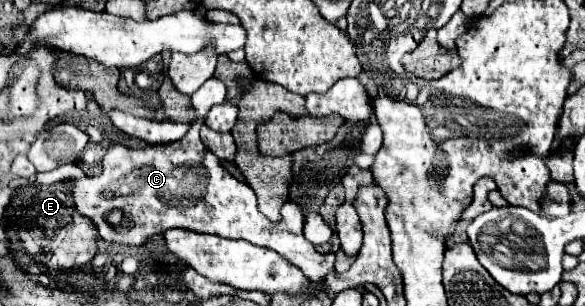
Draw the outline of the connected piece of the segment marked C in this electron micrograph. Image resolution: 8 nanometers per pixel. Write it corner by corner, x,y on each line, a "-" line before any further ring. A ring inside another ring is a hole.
210,78
192,94
192,104
194,104
194,110
196,110
198,118
192,122
190,132
182,140
170,142
170,144
146,146
142,150
130,150
130,148
126,148
122,144
110,146
106,150
106,156
104,156
102,174
72,180
72,198
74,198
74,204
76,204
78,212
82,216
86,216
88,220
92,220
92,224
98,230
98,236
102,240
108,240
108,242
120,242
120,244
128,244
128,246
142,246
150,236
162,234
164,230
170,230
170,228
184,228
184,230
192,230
192,232
218,234
222,238
242,238
242,240
248,240
250,244
272,248
274,252
278,252
280,256
284,256
286,260
296,264
304,272
306,278
312,278
312,282
324,282
324,274
330,274
334,270
334,266
336,266
336,256
332,252
330,254
316,252
314,244
310,244
304,238
304,234
302,234
302,226
304,226
302,210
294,202
286,202
282,206
282,220
280,222
270,222
256,208
256,196
250,190
250,186
246,182
236,180
226,168
222,168
220,160
202,144
202,140
198,136
198,130
200,130
206,114
210,112
212,106
222,104
224,100
226,100
224,82
220,82
218,78
-
112,210
122,212
120,224
110,224
106,220
106,214
112,212

